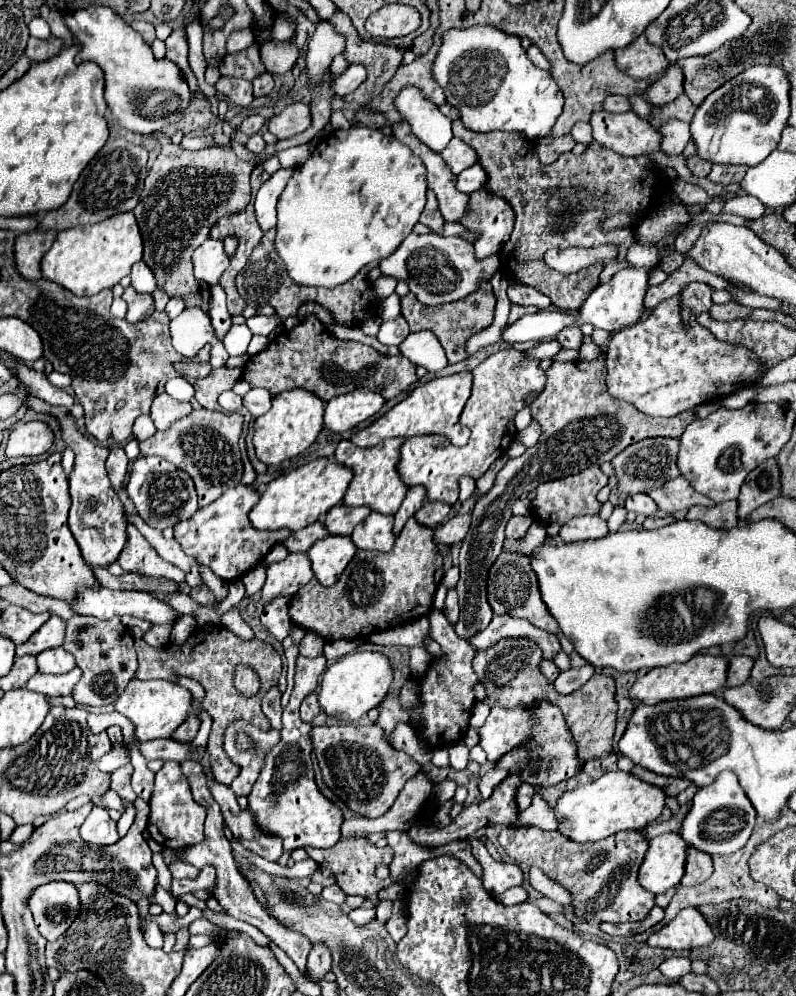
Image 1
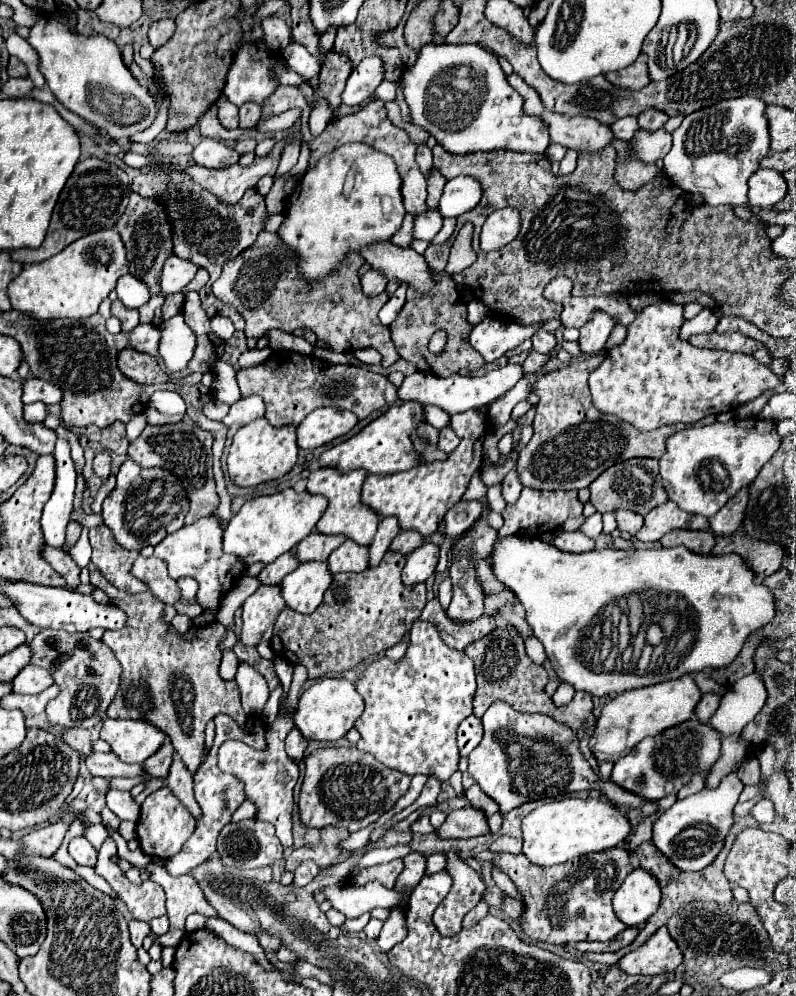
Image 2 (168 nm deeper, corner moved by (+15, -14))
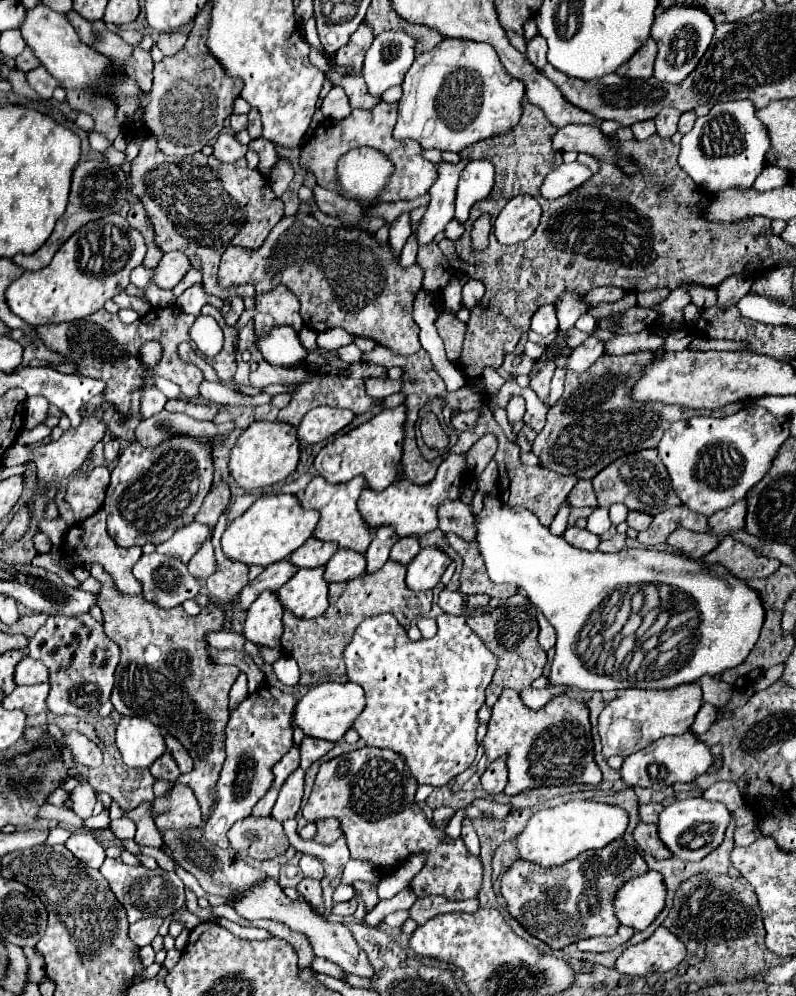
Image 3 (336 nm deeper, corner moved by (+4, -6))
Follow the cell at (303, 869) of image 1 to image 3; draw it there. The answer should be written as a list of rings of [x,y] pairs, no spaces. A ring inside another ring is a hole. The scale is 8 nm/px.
[[[303,856],[303,858],[299,860],[299,868],[303,870],[303,874],[305,874],[305,876],[315,878],[315,880],[321,880],[321,878],[325,876],[321,860],[319,860],[319,858],[315,858],[315,856]]]

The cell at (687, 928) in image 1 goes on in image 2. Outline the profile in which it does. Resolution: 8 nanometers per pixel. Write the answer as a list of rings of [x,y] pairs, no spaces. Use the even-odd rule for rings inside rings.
[[[666,926],[652,934],[638,950],[628,952],[620,958],[618,968],[626,974],[662,974],[672,972],[682,962],[682,952],[668,936]]]

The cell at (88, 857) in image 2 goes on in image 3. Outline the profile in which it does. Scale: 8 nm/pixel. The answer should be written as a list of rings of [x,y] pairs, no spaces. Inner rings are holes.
[[[73,834],[65,846],[77,856],[81,862],[89,864],[91,868],[99,868],[105,860],[105,850],[103,846],[91,836],[91,834]]]

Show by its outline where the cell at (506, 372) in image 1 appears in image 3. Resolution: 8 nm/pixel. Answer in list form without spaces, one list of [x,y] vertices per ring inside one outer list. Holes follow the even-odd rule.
[[[449,454],[435,478],[429,484],[413,484],[407,478],[401,478],[397,482],[393,482],[391,486],[387,486],[381,492],[373,492],[371,488],[363,488],[361,498],[359,498],[359,512],[363,514],[363,518],[371,524],[371,526],[383,526],[389,524],[395,528],[395,532],[403,538],[403,536],[411,536],[411,534],[427,534],[431,530],[435,530],[439,526],[439,516],[437,510],[441,506],[443,500],[457,500],[459,494],[463,492],[463,488],[471,482],[471,472],[467,470],[467,454]]]

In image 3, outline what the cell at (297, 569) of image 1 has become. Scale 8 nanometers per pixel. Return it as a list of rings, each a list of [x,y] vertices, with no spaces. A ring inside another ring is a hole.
[[[263,592],[247,610],[245,620],[245,638],[261,646],[279,646],[283,634],[283,616],[285,608],[277,598],[277,592]]]

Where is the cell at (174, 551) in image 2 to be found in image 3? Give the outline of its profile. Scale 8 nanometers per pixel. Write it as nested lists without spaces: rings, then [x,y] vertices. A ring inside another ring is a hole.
[[[191,522],[187,528],[181,528],[179,532],[175,532],[171,540],[159,544],[157,552],[179,558],[183,564],[187,564],[197,554],[197,550],[203,546],[203,542],[209,540],[211,536],[213,536],[213,530],[207,524]]]

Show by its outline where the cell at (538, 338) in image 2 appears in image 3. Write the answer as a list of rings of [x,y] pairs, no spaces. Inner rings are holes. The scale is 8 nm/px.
[[[555,306],[539,308],[531,320],[531,330],[535,330],[541,336],[557,332],[557,310],[555,310]]]

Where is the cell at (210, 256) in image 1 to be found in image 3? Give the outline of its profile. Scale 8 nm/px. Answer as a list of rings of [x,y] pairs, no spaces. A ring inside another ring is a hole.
[[[167,252],[155,268],[155,282],[161,288],[171,290],[175,284],[181,282],[187,270],[191,270],[191,262],[183,252]]]

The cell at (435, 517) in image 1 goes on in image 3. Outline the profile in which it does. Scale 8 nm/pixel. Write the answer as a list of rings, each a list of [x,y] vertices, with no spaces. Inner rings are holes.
[[[407,536],[407,538],[399,538],[397,544],[391,548],[391,560],[401,562],[401,564],[409,564],[417,552],[421,550],[419,546],[419,536]]]

